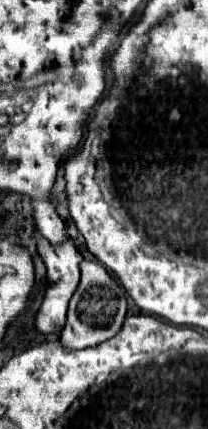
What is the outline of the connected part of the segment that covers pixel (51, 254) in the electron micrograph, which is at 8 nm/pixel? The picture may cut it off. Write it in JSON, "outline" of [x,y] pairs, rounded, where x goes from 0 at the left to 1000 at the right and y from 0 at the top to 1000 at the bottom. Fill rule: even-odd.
{"outline":[[[173,552],[173,571],[183,571],[183,590],[202,594],[221,627],[231,627],[231,674],[202,702],[192,725],[173,730],[173,767],[212,781],[231,776],[288,776],[298,762],[317,758],[317,725],[327,725],[327,706],[375,669],[375,650],[385,650],[385,613],[394,613],[394,594],[375,590],[375,580],[356,576],[356,566],[337,557],[317,557],[298,571],[250,576],[221,557]]]}

